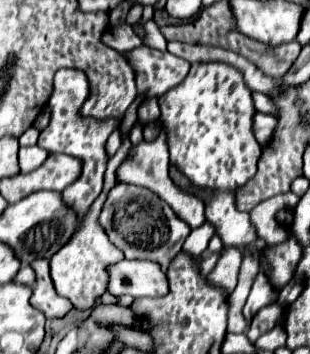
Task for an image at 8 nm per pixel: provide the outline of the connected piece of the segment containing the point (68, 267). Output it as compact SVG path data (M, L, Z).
M124 138L118 151L107 163L101 195L94 201L87 217L81 221L81 227L77 227L77 231L73 233L73 239L69 239L69 243L65 243L65 247L61 247L61 251L57 251L57 255L51 257L51 279L55 283L55 289L57 289L59 295L67 297L77 309L91 309L95 305L97 297L101 297L107 291L107 271L105 271L105 267L109 263L117 263L117 261L123 259L121 251L117 247L113 247L113 243L109 243L109 237L105 235L105 231L101 231L98 217L108 192L115 184L115 172L126 158L131 146L130 140Z

